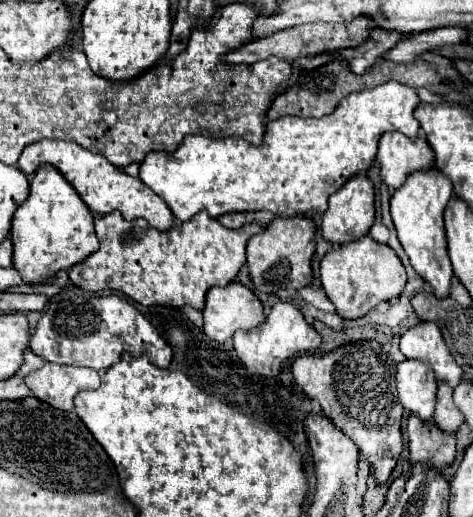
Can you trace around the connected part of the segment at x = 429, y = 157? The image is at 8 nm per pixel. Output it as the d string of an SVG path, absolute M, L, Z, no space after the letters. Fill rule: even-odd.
M386 132L378 146L380 176L394 192L406 176L416 170L428 170L434 164L434 150L426 138L408 138L400 132Z

